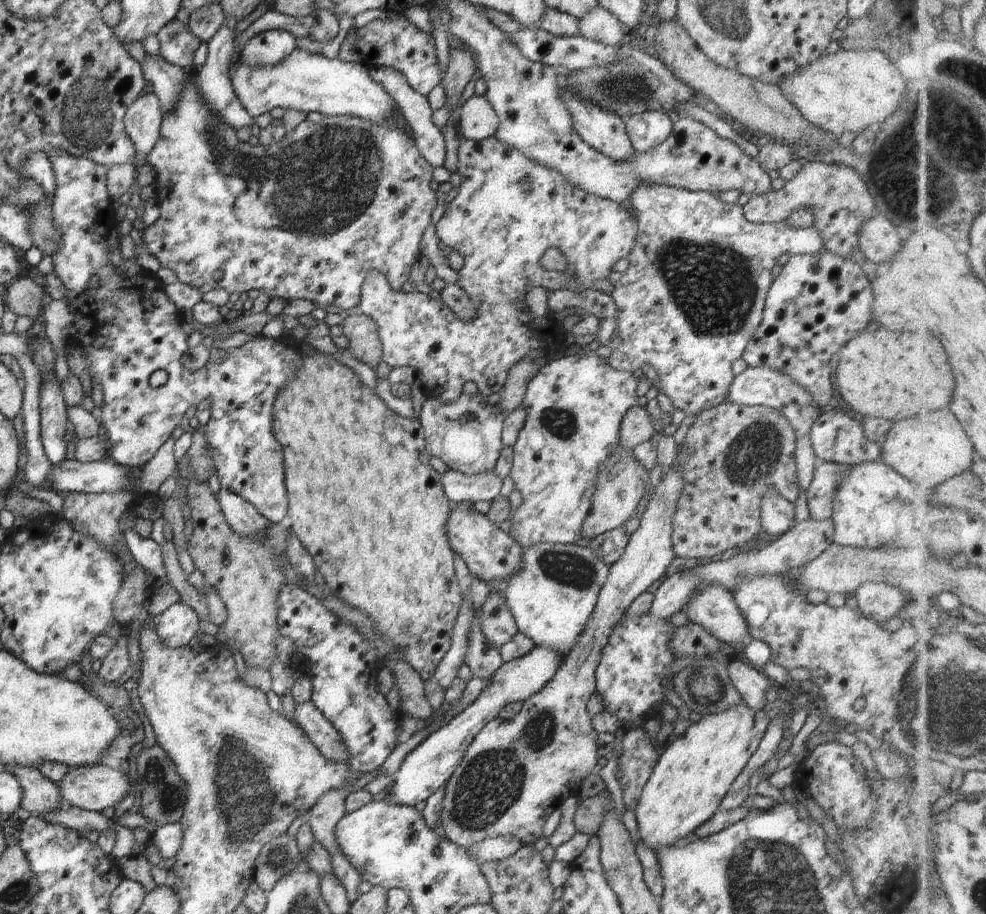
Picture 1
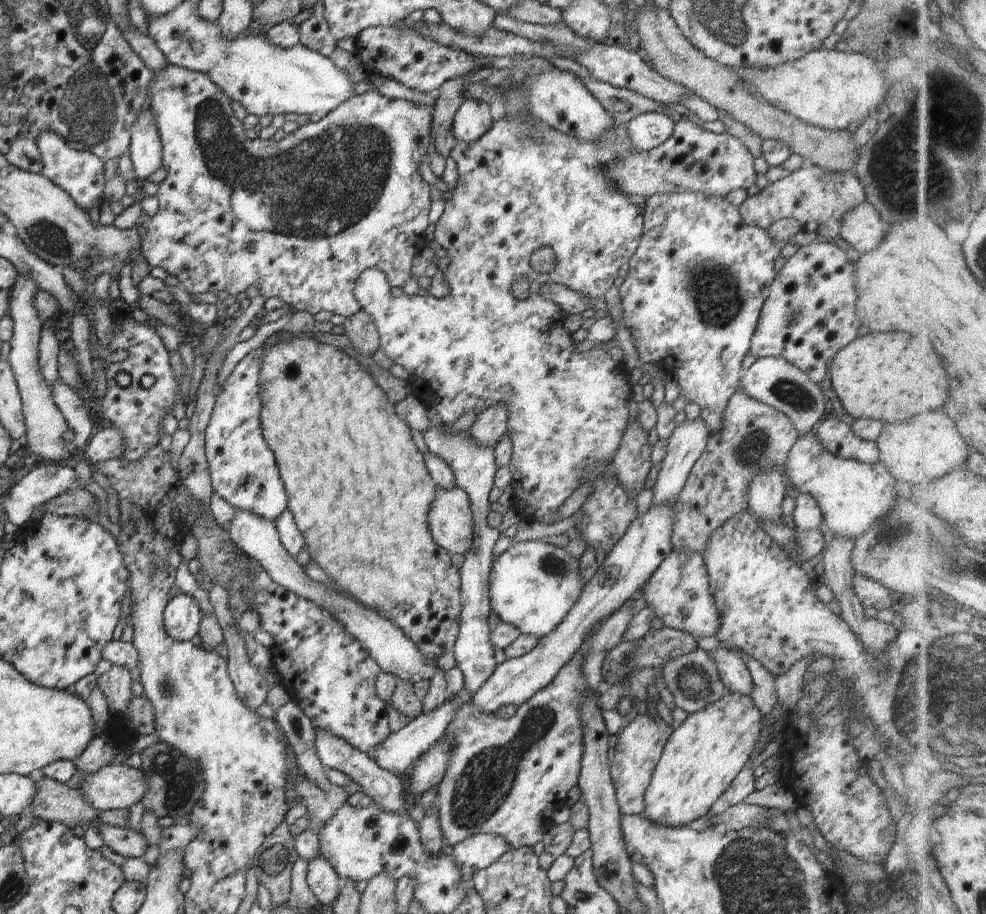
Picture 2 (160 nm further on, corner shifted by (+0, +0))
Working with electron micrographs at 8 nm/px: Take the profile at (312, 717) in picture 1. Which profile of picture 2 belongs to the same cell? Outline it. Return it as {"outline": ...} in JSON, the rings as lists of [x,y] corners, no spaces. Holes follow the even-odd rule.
{"outline":[[[316,730],[315,747],[318,758],[324,767],[328,767],[346,774],[352,781],[357,782],[366,796],[369,796],[382,810],[389,813],[409,812],[404,801],[404,784],[398,775],[392,774],[386,769],[380,768],[374,759],[371,759],[365,752],[354,748],[344,739],[334,736],[328,731]]]}

